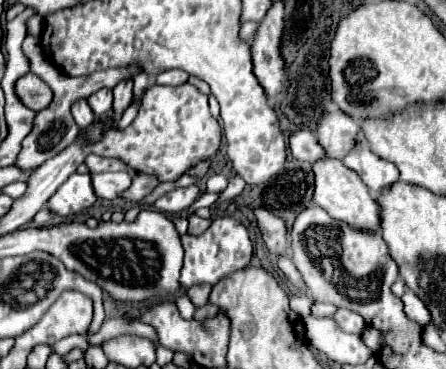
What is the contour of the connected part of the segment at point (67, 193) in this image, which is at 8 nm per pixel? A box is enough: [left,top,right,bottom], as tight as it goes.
[46,174,96,218]

